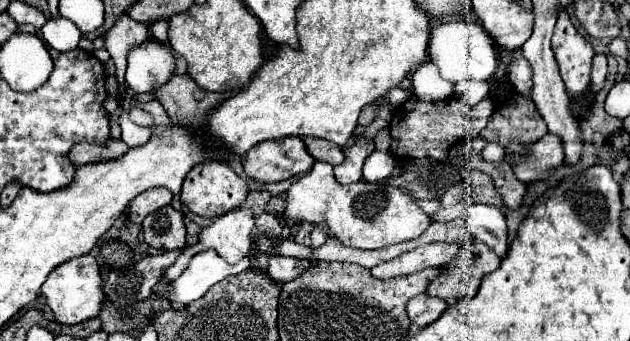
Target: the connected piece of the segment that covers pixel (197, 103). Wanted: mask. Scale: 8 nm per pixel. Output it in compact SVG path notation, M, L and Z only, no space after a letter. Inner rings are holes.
M173 73L171 79L163 87L153 89L149 95L155 97L165 107L171 121L193 123L197 119L203 119L205 111L209 111L211 107L215 107L223 99L231 97L233 93L235 91L231 91L231 93L211 93L211 91L201 89L189 77L189 73L183 73L183 75Z

